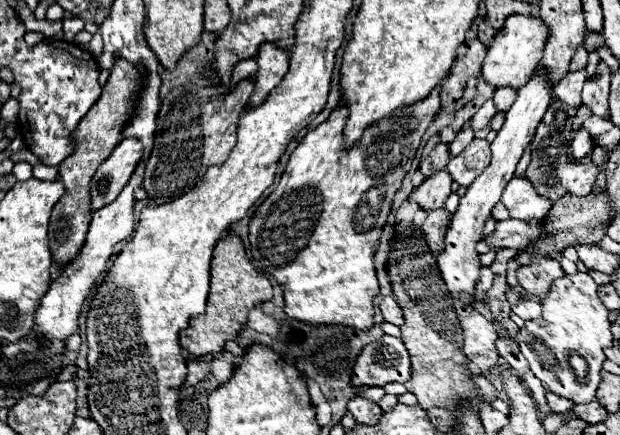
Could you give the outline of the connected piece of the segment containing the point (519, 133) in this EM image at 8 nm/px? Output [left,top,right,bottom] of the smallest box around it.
[436,69,552,303]

